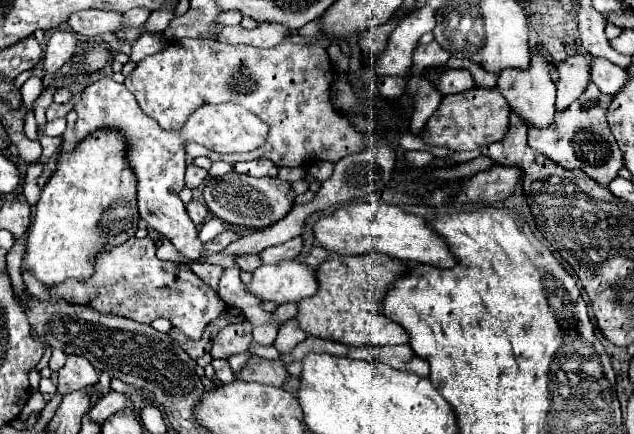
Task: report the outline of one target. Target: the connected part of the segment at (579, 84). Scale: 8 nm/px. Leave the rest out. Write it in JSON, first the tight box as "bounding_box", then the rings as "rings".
{"bounding_box":[556,55,592,111],"rings":[[[572,55],[556,65],[558,67],[556,111],[568,109],[568,105],[584,93],[590,81],[590,59],[592,55]]]}

